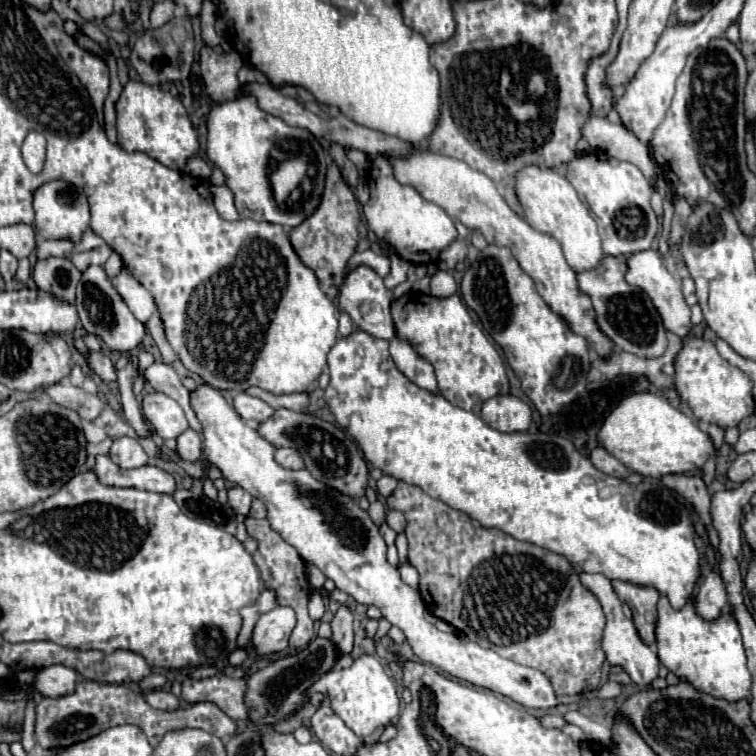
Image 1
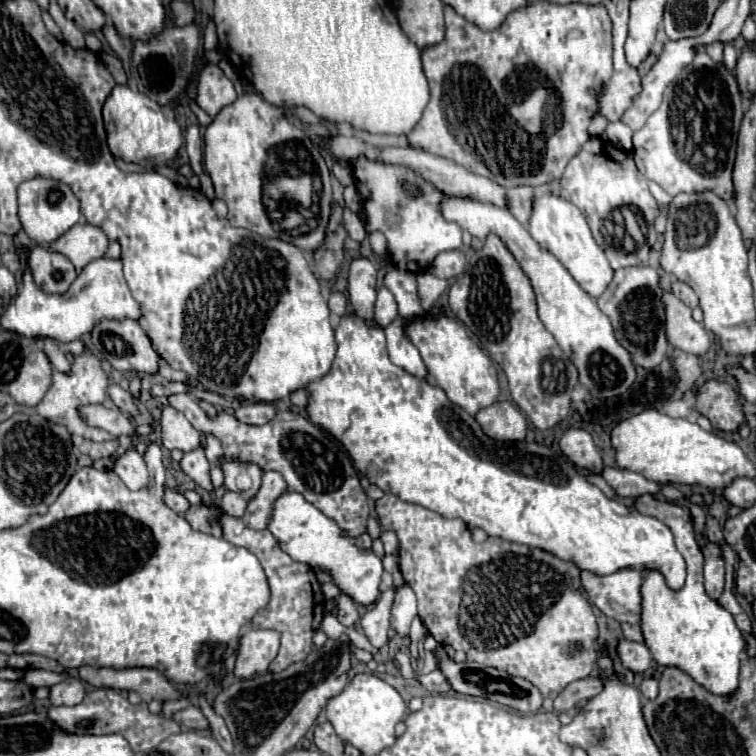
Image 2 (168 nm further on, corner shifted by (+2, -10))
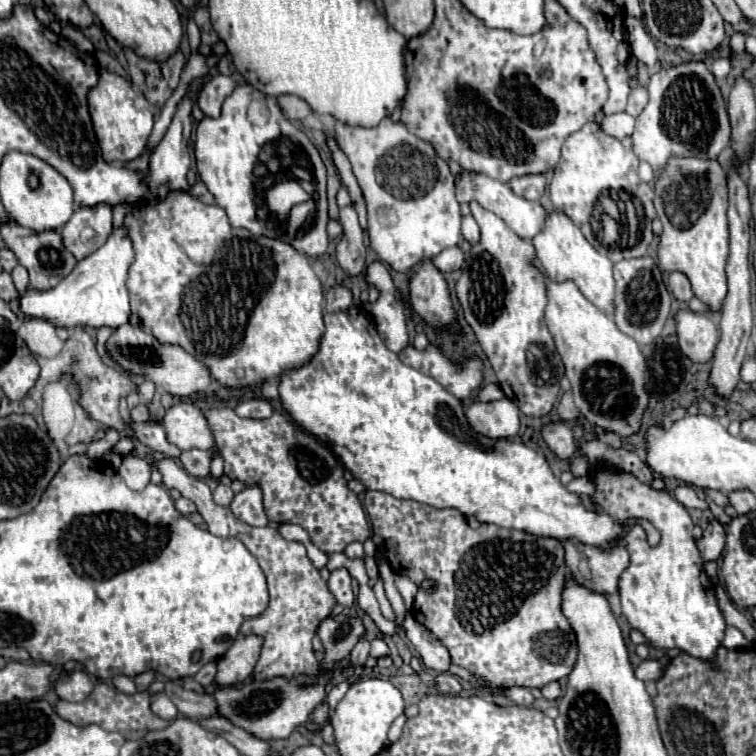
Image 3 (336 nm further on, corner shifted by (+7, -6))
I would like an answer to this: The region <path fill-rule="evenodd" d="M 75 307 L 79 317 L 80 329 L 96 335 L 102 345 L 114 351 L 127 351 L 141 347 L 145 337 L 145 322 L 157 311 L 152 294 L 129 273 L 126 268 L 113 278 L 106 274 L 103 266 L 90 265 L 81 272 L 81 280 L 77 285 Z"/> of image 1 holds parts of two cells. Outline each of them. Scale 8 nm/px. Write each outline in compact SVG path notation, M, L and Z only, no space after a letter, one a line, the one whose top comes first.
M90 265L81 272L81 280L76 290L75 307L80 329L84 327L82 331L99 337L104 347L108 345L110 349L122 351L122 353L127 351L126 354L140 349L146 333L145 323L136 320L124 299L112 285L111 278L106 274L103 266Z
M123 268L116 277L111 278L111 282L136 320L145 323L157 311L152 294L126 268Z

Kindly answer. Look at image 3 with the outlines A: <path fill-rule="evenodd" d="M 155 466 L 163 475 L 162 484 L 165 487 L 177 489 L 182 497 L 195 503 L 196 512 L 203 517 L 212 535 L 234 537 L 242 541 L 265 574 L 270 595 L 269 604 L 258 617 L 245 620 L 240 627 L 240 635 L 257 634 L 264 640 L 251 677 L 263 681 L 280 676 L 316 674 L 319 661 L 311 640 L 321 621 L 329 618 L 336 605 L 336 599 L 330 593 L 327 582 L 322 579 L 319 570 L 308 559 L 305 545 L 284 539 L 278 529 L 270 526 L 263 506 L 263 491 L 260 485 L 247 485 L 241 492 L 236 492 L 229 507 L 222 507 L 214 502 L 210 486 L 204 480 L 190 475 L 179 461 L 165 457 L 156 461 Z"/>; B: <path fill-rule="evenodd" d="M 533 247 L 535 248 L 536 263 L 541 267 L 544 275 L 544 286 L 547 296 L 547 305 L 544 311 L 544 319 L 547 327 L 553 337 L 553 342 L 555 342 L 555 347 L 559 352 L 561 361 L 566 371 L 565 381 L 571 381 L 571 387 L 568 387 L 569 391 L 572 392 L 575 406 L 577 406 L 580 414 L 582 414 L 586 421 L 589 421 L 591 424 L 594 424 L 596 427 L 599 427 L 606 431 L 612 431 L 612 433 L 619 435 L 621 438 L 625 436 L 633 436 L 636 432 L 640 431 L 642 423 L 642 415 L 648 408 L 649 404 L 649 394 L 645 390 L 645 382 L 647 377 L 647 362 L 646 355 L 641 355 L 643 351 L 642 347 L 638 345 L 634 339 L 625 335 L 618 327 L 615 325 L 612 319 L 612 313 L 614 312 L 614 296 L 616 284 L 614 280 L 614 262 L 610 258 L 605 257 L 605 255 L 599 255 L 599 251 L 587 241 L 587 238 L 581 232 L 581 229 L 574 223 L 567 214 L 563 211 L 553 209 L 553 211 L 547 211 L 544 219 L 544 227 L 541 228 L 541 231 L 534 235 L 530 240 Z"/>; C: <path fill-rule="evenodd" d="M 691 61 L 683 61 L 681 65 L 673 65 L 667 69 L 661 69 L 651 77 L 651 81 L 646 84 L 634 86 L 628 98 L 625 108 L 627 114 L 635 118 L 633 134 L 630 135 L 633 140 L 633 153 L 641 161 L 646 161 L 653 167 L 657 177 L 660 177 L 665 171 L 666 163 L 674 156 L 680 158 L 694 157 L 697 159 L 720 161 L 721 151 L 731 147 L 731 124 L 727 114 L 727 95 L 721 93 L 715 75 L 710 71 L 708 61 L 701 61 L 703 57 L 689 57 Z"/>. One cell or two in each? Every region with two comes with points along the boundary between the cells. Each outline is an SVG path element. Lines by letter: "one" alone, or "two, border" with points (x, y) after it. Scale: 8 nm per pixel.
A: two, border (229, 507), (243, 522), (253, 526), (269, 524)
B: two, border (544, 275), (558, 281), (569, 279), (586, 298), (611, 316)
C: two, border (646, 83), (648, 100), (642, 111), (635, 118)

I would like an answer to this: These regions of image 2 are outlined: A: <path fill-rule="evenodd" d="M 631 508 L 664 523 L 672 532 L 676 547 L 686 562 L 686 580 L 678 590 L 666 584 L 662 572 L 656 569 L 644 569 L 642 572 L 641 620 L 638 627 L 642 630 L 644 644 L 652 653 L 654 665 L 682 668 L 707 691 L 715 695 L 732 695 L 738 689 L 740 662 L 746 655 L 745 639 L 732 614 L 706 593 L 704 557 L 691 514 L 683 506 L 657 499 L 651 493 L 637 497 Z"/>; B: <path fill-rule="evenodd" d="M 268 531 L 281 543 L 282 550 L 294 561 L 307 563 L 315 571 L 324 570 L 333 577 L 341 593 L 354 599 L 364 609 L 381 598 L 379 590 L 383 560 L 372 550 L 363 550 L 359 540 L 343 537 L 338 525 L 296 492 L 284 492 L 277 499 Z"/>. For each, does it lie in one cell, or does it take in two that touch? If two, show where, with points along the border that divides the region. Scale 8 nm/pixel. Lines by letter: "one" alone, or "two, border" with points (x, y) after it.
A: one
B: one

